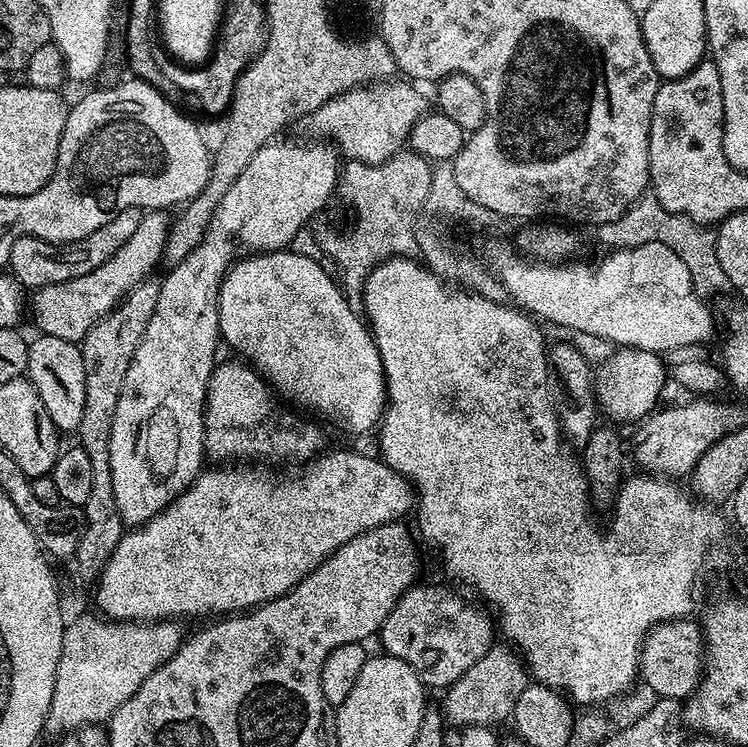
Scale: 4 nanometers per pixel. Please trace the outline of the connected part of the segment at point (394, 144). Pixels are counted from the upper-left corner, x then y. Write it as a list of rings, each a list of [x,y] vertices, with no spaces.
[[[389,78],[363,88],[352,88],[318,106],[318,110],[307,117],[306,124],[312,127],[316,135],[313,137],[331,142],[341,157],[363,164],[381,164],[408,144],[412,128],[425,115],[424,96],[415,87],[419,88],[407,79]]]

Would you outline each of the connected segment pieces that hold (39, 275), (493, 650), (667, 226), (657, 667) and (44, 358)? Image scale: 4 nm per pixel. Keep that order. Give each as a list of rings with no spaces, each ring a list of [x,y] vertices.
[[[138,208],[122,210],[122,214],[110,218],[110,222],[106,222],[106,226],[94,230],[94,234],[73,244],[51,244],[42,238],[33,236],[18,238],[18,242],[14,242],[14,246],[10,246],[7,267],[10,269],[11,275],[15,276],[28,290],[50,286],[54,282],[66,282],[70,278],[78,278],[82,274],[90,274],[90,270],[98,270],[98,266],[102,266],[102,262],[106,262],[119,248],[126,246],[126,242],[133,237],[134,230],[138,230],[141,215],[141,209]]]
[[[493,646],[489,648],[462,678],[458,678],[443,693],[442,707],[444,719],[456,730],[473,728],[474,726],[497,726],[503,720],[511,717],[514,706],[518,702],[518,694],[527,688],[530,683],[529,673],[526,671],[524,661],[511,647]]]
[[[645,194],[632,204],[614,222],[606,222],[595,229],[596,236],[604,244],[609,244],[609,249],[633,248],[642,246],[646,242],[662,242],[662,246],[670,246],[682,262],[686,262],[686,270],[690,270],[690,278],[696,285],[696,291],[701,294],[716,292],[719,288],[729,287],[726,274],[718,262],[716,253],[715,235],[705,225],[696,224],[682,214],[674,214],[666,210],[656,200],[655,196]]]
[[[688,618],[667,620],[664,624],[656,624],[644,638],[640,647],[639,679],[653,693],[653,697],[674,698],[684,702],[695,692],[702,679],[704,670],[704,633],[699,623],[691,624]]]
[[[43,334],[37,337],[28,345],[30,362],[26,378],[34,390],[38,390],[38,398],[42,398],[42,406],[46,406],[46,414],[50,414],[57,433],[79,433],[82,412],[86,410],[86,366],[82,362],[79,343]]]

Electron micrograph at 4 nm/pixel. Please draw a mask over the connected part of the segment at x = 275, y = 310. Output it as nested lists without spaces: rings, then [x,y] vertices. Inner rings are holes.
[[[281,250],[278,252],[262,252],[241,258],[229,268],[224,275],[224,281],[220,283],[220,334],[223,343],[229,344],[236,352],[241,352],[243,359],[251,367],[255,368],[269,385],[281,397],[285,396],[288,400],[293,400],[296,404],[301,404],[304,408],[309,408],[312,412],[317,412],[320,416],[332,420],[336,428],[341,428],[344,432],[349,432],[352,436],[360,436],[363,432],[368,432],[377,427],[380,417],[384,415],[384,405],[388,399],[388,387],[384,381],[384,367],[382,358],[378,354],[378,346],[374,342],[369,325],[362,319],[361,313],[350,310],[346,302],[343,290],[339,283],[334,279],[333,274],[327,273],[323,263],[319,259],[315,260],[312,256],[303,256],[300,252],[293,250]]]

